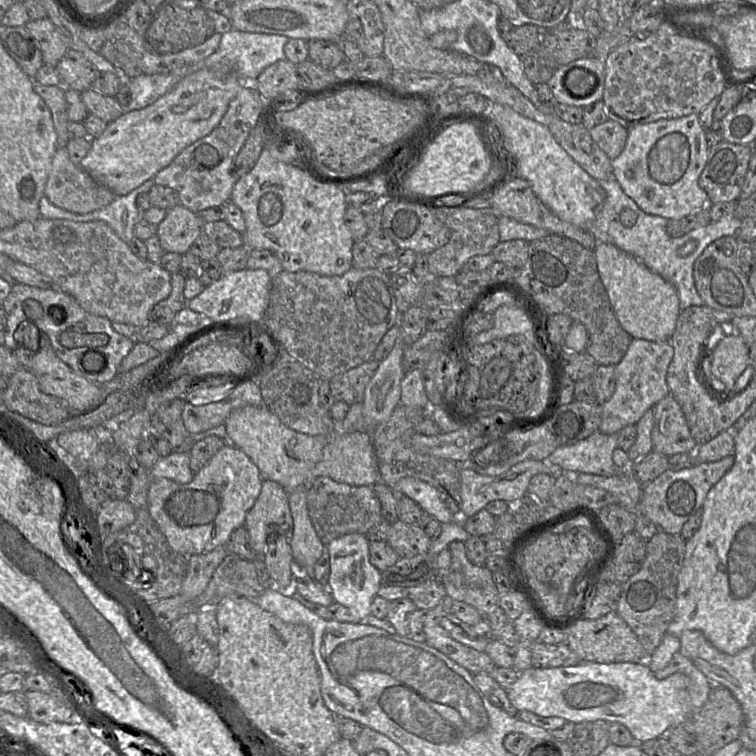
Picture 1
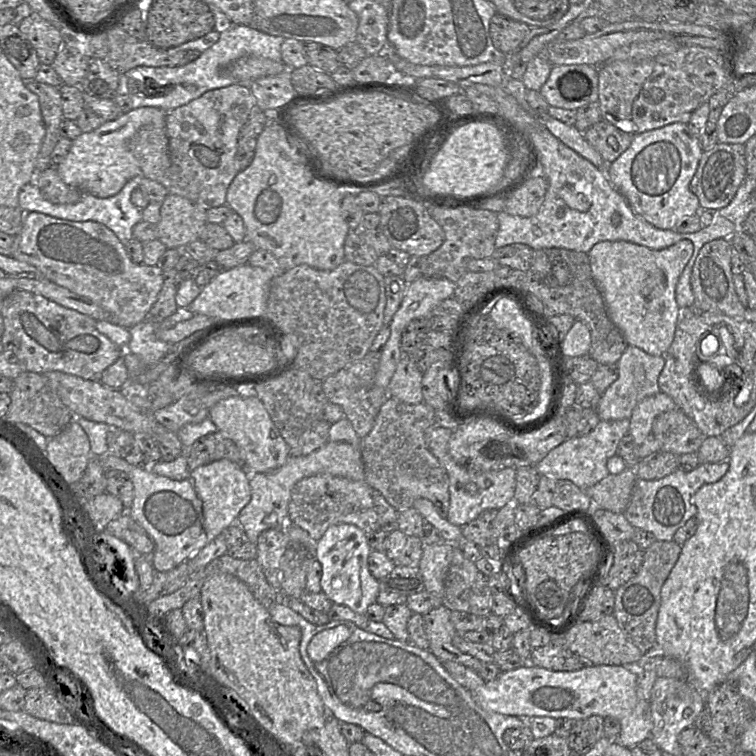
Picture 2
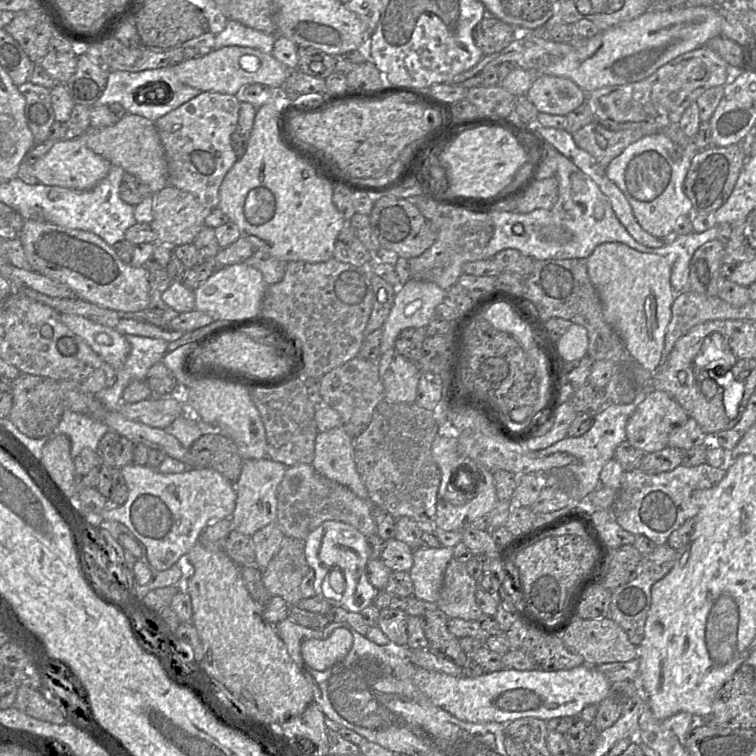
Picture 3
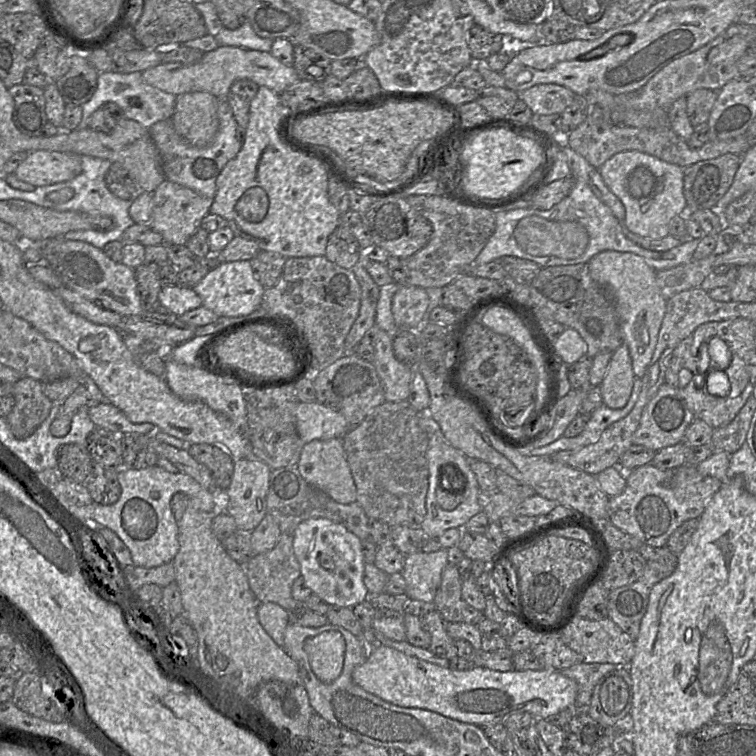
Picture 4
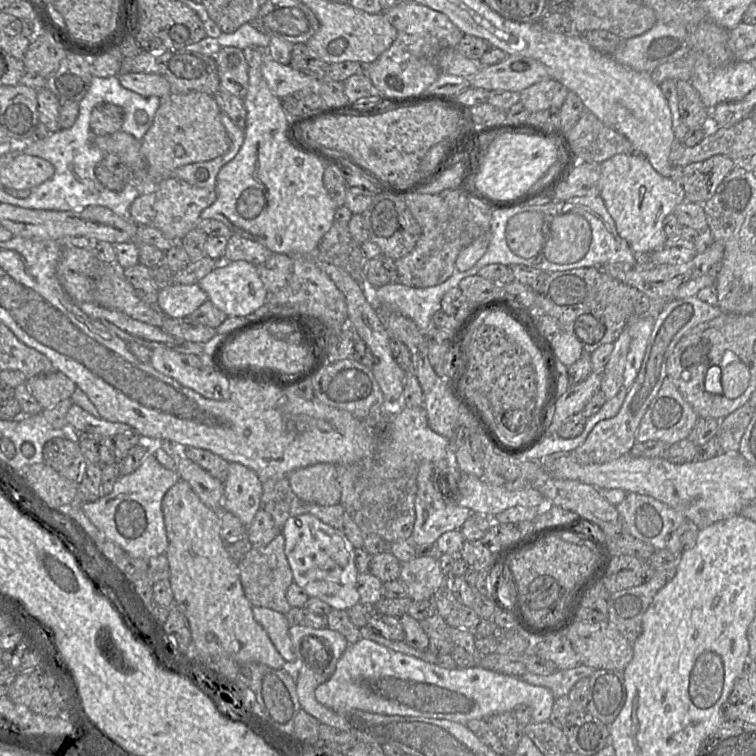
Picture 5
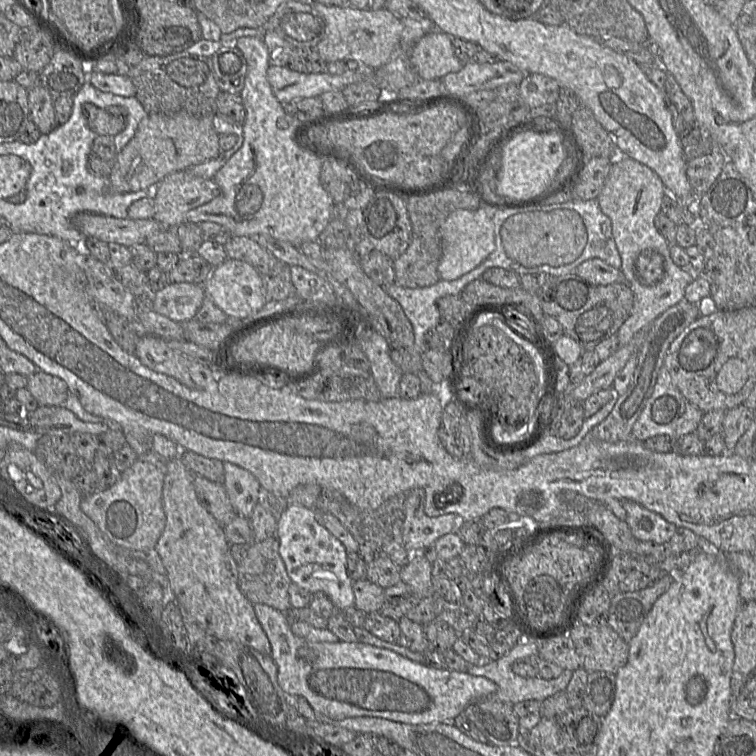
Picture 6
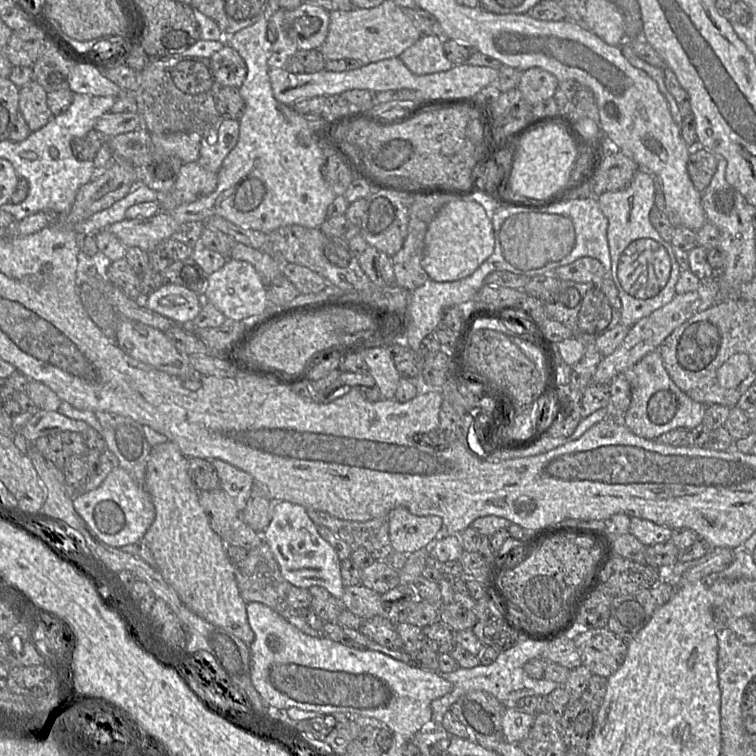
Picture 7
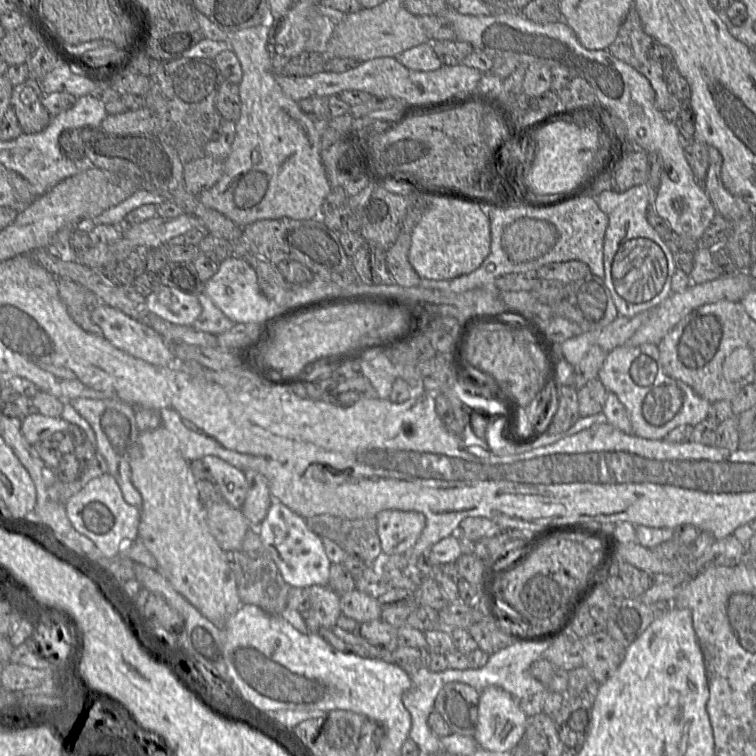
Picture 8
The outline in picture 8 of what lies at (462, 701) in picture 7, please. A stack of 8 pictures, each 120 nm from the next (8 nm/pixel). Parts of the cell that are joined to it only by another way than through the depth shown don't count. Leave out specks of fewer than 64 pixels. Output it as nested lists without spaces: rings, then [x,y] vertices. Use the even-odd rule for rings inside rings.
[[[448,682],[435,698],[434,711],[443,717],[452,733],[474,736],[480,692],[465,683]]]

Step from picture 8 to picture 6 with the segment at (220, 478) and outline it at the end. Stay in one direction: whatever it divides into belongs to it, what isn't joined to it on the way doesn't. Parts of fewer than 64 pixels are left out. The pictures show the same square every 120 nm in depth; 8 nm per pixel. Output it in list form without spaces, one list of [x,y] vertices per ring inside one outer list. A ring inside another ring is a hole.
[[[223,462],[223,486],[236,514],[249,519],[259,502],[260,483],[248,470],[230,462]]]

